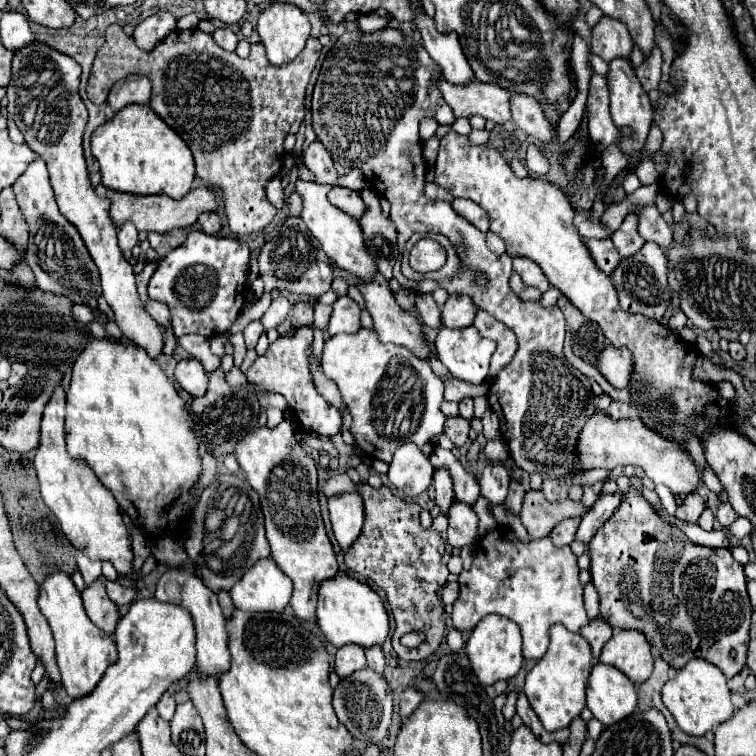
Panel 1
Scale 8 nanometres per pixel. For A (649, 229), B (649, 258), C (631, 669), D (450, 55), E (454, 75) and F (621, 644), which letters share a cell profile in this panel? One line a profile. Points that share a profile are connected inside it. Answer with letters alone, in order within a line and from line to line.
A
B
C F
D E

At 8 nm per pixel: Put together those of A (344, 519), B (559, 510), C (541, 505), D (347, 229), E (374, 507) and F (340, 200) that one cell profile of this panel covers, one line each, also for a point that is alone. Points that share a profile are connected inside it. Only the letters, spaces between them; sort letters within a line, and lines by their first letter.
A
B C
D
E
F

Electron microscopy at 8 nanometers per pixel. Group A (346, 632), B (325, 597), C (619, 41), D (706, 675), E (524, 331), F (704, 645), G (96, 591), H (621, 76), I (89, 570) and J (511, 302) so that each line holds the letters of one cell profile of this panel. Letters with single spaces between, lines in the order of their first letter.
A B
C
D
E J
F
G
H
I

